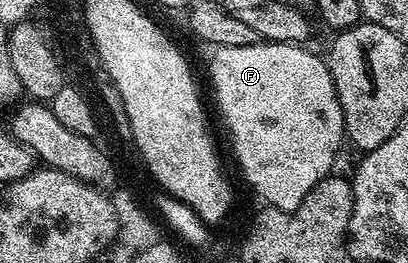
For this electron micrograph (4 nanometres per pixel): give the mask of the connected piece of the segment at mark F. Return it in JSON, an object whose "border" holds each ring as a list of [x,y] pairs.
{"border":[[[261,41],[254,45],[242,45],[241,47],[222,47],[215,52],[216,56],[212,59],[212,87],[216,90],[216,103],[220,106],[220,111],[224,114],[224,123],[228,126],[228,131],[232,134],[232,147],[236,150],[236,159],[240,162],[240,171],[244,174],[244,179],[264,198],[263,202],[269,207],[277,207],[283,211],[293,211],[302,205],[306,193],[314,189],[326,178],[333,174],[336,163],[336,154],[340,151],[340,146],[345,146],[346,136],[344,134],[344,114],[340,98],[336,92],[336,86],[332,80],[332,74],[327,62],[320,59],[309,48],[295,43],[270,43]]]}

